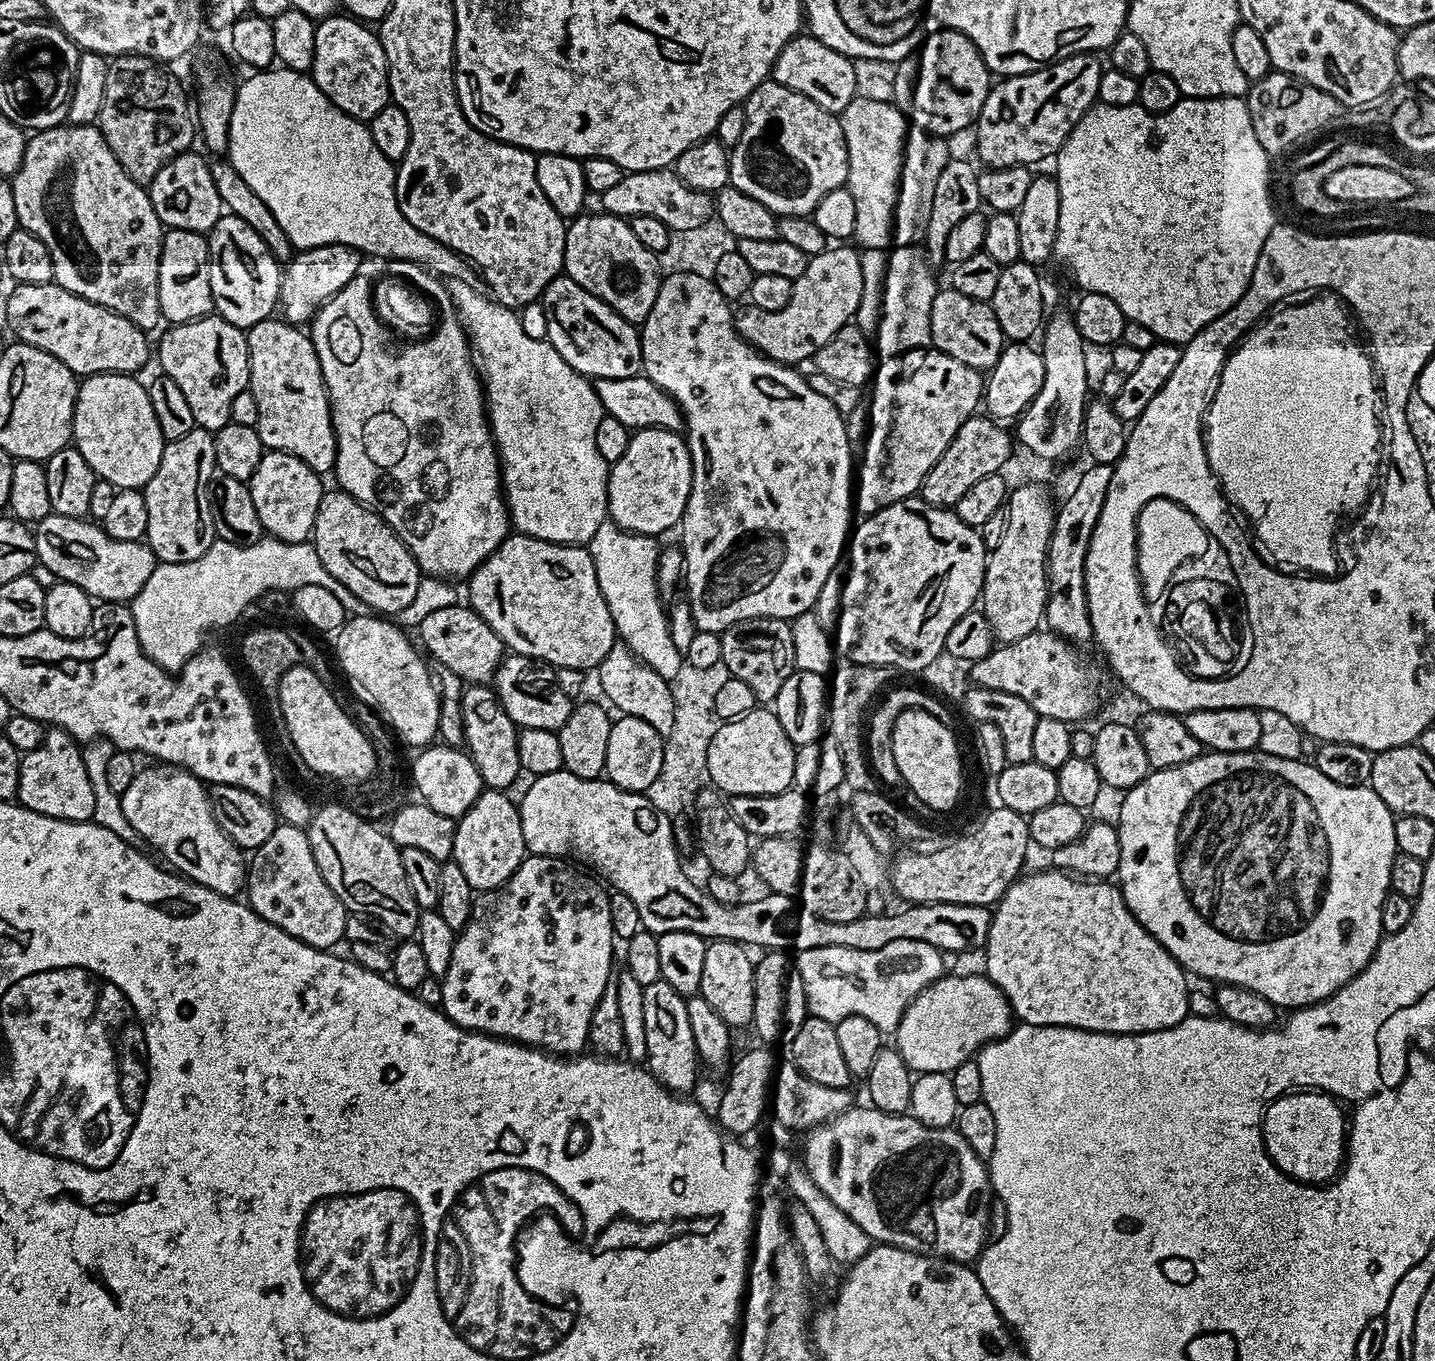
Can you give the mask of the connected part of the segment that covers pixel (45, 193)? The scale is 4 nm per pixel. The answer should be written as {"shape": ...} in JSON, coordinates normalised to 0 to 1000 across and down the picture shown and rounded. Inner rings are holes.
{"shape":[[[45,90],[40,94],[20,99],[14,124],[7,134],[12,165],[32,178],[32,184],[35,184],[38,193],[38,208],[53,217],[85,231],[99,242],[107,242],[113,238],[110,195],[116,168],[110,157],[107,157],[102,137],[93,134],[93,131],[85,125],[82,116],[79,116],[79,110],[77,110],[67,91]]]}

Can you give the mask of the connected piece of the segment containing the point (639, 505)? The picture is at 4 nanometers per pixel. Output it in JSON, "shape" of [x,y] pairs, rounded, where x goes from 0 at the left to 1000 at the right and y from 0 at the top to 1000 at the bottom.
{"shape":[[[447,314],[440,318],[435,333],[424,345],[423,381],[436,391],[459,395],[459,391],[475,384],[482,359],[482,340],[477,321],[461,314]]]}

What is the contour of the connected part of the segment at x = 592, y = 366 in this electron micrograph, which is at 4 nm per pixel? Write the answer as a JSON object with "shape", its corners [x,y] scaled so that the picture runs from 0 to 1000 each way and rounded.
{"shape":[[[396,202],[387,203],[380,210],[378,221],[380,231],[381,250],[386,257],[401,273],[406,276],[420,278],[439,278],[447,273],[446,267],[446,245],[444,239],[433,234],[429,228],[422,225]]]}

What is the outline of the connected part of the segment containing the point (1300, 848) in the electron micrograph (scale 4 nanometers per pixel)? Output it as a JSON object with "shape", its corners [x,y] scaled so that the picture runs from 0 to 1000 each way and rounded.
{"shape":[[[844,551],[837,552],[832,560],[824,560],[824,563],[815,563],[815,564],[807,564],[801,566],[800,570],[793,578],[785,580],[783,583],[783,589],[780,591],[780,602],[778,612],[780,616],[780,640],[779,641],[779,652],[783,658],[785,666],[787,672],[790,672],[792,677],[806,690],[820,706],[826,715],[831,718],[837,717],[839,720],[847,720],[848,724],[859,723],[866,724],[874,730],[879,730],[886,738],[889,738],[890,741],[902,742],[905,741],[912,741],[914,738],[921,736],[925,732],[929,732],[936,723],[941,722],[947,714],[956,706],[956,702],[959,700],[960,695],[962,694],[964,681],[963,680],[963,666],[969,655],[969,636],[973,630],[973,616],[971,616],[971,607],[973,606],[971,597],[957,583],[955,578],[951,578],[932,578],[932,575],[927,575],[924,569],[921,569],[917,565],[916,561],[909,561],[908,558],[900,558],[899,557],[889,557],[886,554],[882,554],[877,551],[871,553],[845,553]]]}

